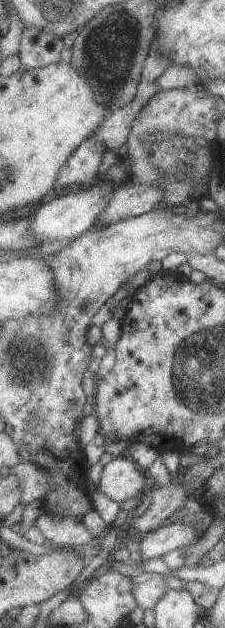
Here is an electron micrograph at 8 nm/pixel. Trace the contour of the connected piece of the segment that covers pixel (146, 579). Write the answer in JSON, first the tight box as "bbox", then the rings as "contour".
{"bbox":[130,572,168,610],"contour":[[[154,572],[139,573],[130,583],[133,600],[141,610],[152,609],[168,589],[163,577]]]}

